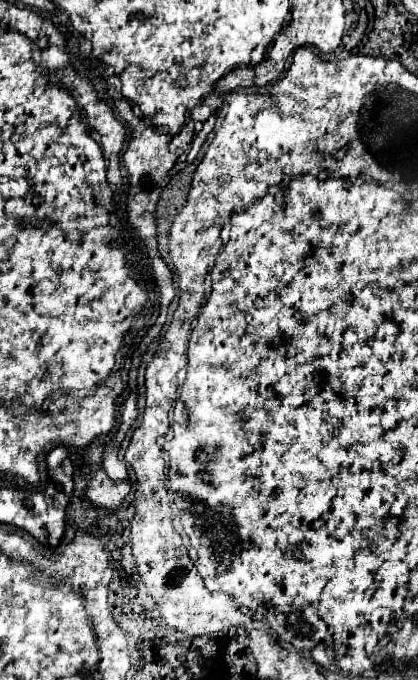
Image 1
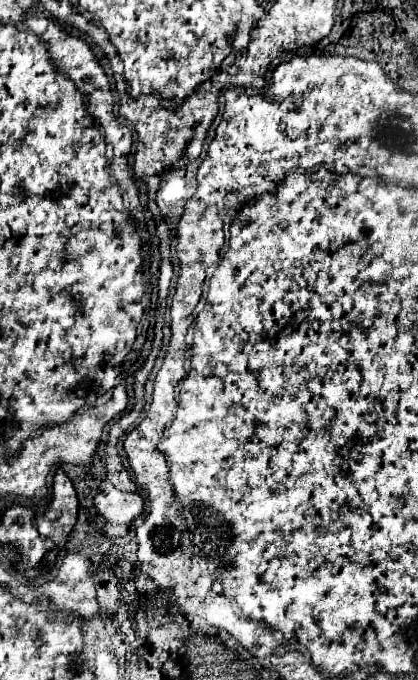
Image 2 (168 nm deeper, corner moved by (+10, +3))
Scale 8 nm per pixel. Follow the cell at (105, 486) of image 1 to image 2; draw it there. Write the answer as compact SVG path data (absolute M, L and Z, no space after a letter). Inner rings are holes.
M110 483L98 491L94 505L110 523L132 523L144 511L144 501L138 493L118 491Z

